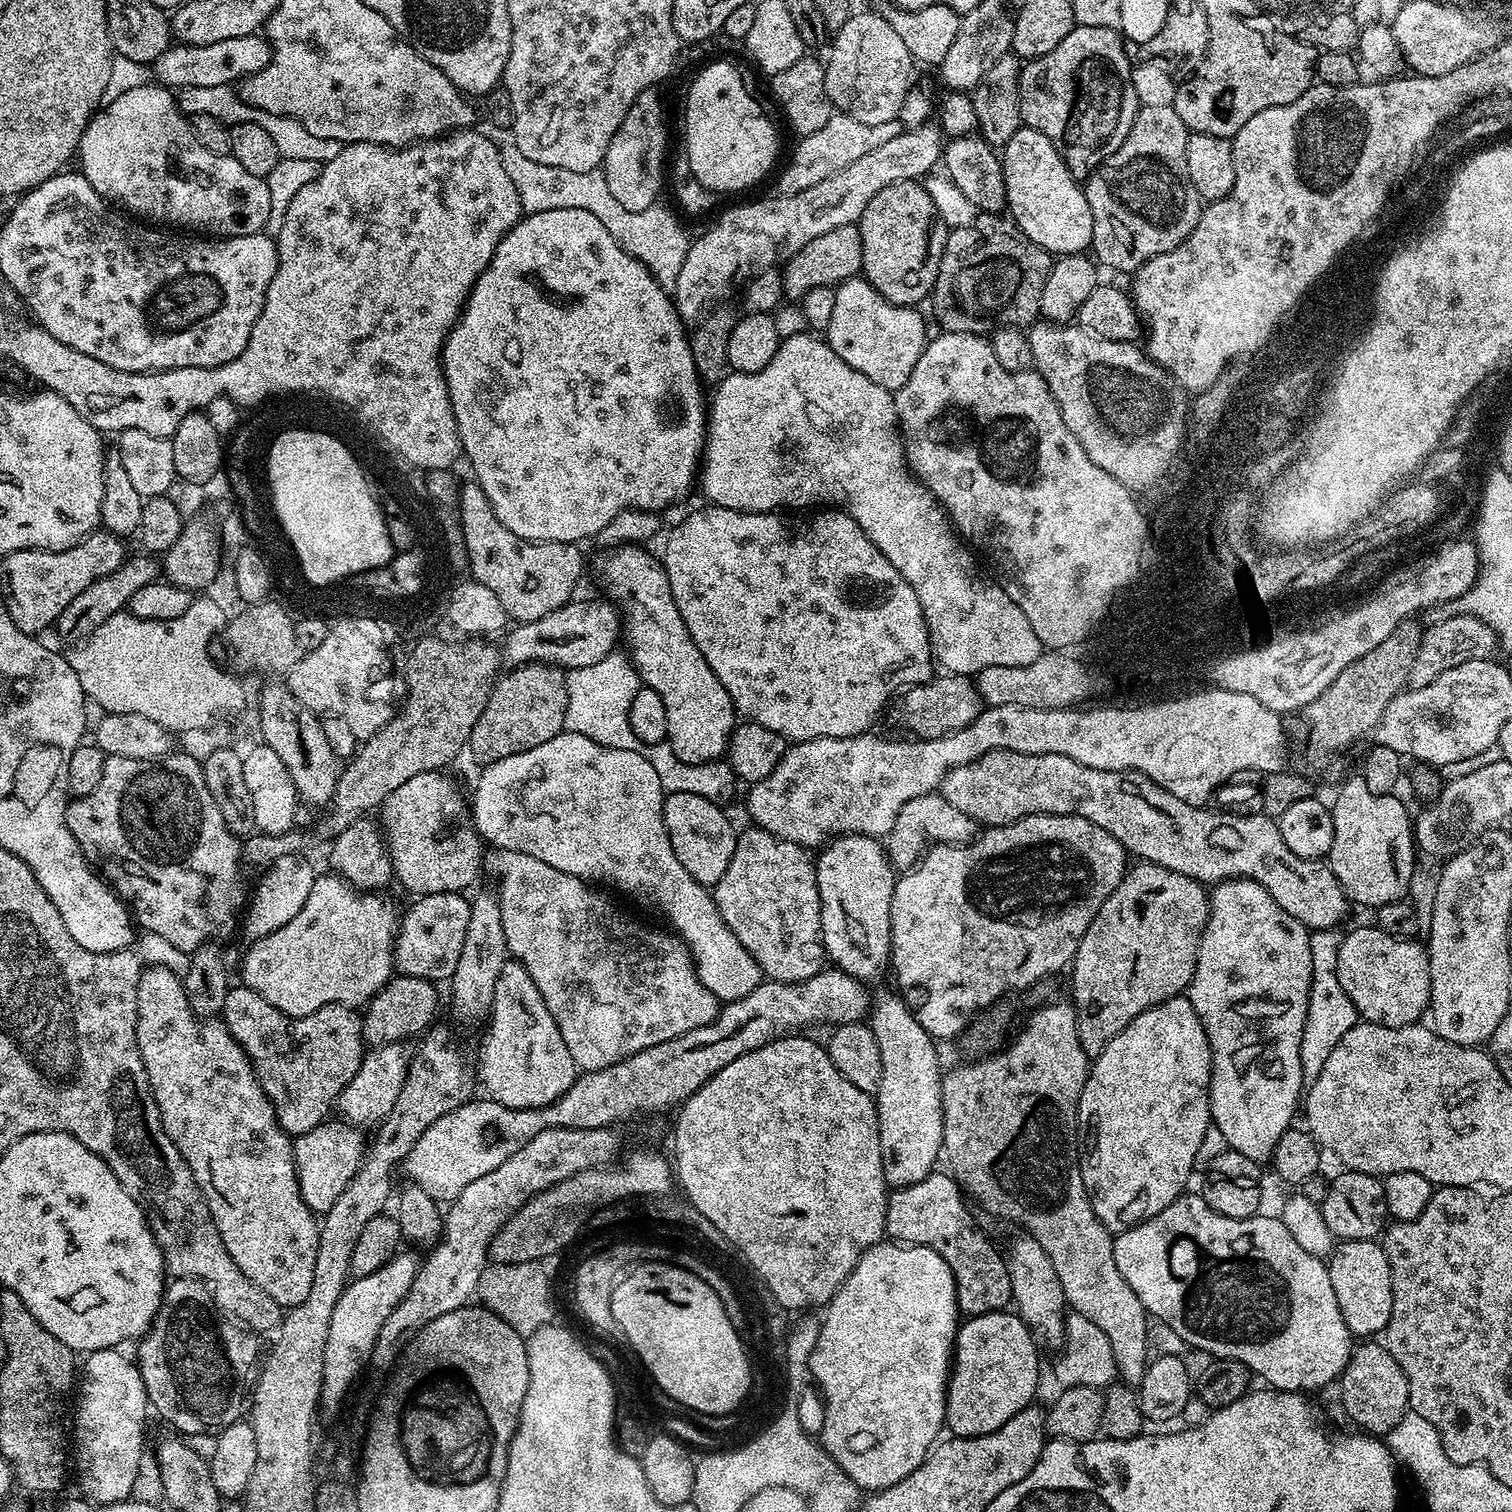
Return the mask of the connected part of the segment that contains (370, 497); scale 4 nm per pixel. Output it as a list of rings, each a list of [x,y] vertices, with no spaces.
[[[288,432],[288,437],[282,438],[278,447],[266,448],[266,458],[266,483],[271,488],[274,502],[279,505],[278,517],[282,518],[282,526],[287,527],[290,542],[294,542],[298,556],[304,559],[307,575],[328,580],[332,576],[350,576],[389,567],[394,547],[379,499],[374,498],[373,489],[371,492],[367,483],[360,481],[362,472],[354,471],[350,457],[336,445],[336,440],[314,438],[312,432]]]

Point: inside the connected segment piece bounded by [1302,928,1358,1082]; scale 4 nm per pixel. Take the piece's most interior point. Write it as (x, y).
(1330, 1013)

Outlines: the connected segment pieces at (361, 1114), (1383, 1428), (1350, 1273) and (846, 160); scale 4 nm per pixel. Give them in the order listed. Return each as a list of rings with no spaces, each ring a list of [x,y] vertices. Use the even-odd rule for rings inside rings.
[[[407,1043],[381,1044],[365,1051],[364,1061],[358,1066],[358,1072],[336,1099],[339,1115],[349,1123],[357,1126],[375,1125],[393,1109],[398,1093],[402,1090],[408,1067],[412,1061],[413,1049]]]
[[[1357,1343],[1344,1372],[1338,1378],[1339,1384],[1340,1400],[1344,1403],[1345,1414],[1360,1427],[1357,1429],[1377,1438],[1387,1437],[1410,1411],[1406,1374],[1402,1374],[1402,1366],[1394,1362],[1394,1354],[1390,1354],[1390,1350],[1383,1343]]]
[[[1345,1240],[1333,1247],[1330,1259],[1327,1261],[1330,1274],[1330,1286],[1334,1286],[1334,1298],[1338,1298],[1338,1310],[1342,1310],[1342,1318],[1349,1332],[1356,1338],[1372,1338],[1383,1333],[1384,1327],[1390,1322],[1390,1314],[1394,1310],[1394,1290],[1390,1262],[1384,1253],[1383,1243],[1376,1240]]]
[[[833,114],[830,122],[822,126],[822,130],[814,130],[814,134],[797,139],[796,149],[780,176],[779,191],[789,196],[802,190],[810,190],[810,186],[822,182],[822,178],[830,178],[830,174],[838,174],[838,170],[850,166],[850,162],[862,158],[862,154],[882,146],[882,142],[890,142],[890,138],[894,138],[900,131],[899,119],[886,122],[885,125],[863,125],[855,118]]]

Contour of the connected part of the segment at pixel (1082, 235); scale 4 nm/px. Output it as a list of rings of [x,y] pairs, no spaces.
[[[1022,126],[1002,148],[1007,211],[1025,238],[1057,257],[1083,253],[1092,243],[1092,215],[1083,187],[1056,147],[1033,128]]]

